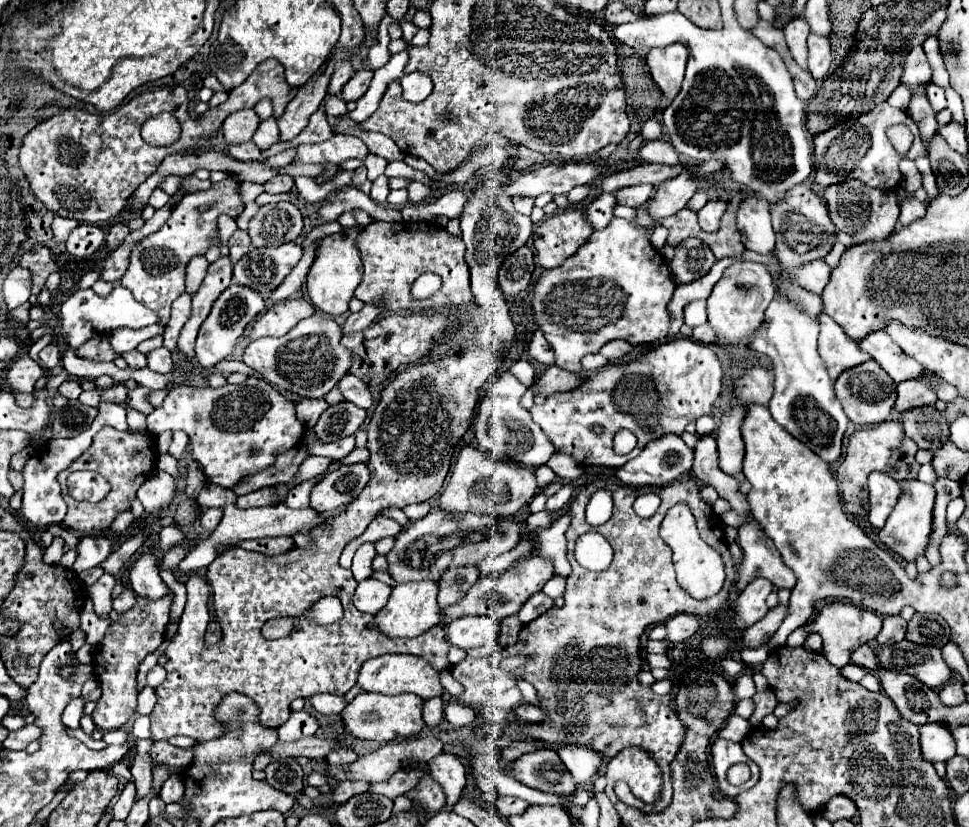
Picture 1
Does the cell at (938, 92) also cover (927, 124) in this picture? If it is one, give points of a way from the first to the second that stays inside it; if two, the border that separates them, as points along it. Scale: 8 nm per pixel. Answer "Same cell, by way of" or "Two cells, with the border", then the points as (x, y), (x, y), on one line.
Two cells, with the border (925, 86), (930, 105), (934, 108), (934, 111), (937, 114)

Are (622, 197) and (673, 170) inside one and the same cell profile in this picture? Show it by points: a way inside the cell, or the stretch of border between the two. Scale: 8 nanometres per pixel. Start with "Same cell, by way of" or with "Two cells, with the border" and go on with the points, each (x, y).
Two cells, with the border (614, 194), (616, 191), (618, 191), (618, 189), (623, 189), (624, 187), (636, 186), (641, 184), (650, 184), (653, 185), (655, 188)

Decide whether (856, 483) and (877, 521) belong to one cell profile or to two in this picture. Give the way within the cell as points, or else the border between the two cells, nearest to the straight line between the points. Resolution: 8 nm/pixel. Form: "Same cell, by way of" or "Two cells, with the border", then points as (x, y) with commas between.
Two cells, with the border (867, 517), (869, 513), (867, 480), (870, 473), (881, 471), (889, 474), (889, 476), (893, 476), (896, 481), (900, 482)

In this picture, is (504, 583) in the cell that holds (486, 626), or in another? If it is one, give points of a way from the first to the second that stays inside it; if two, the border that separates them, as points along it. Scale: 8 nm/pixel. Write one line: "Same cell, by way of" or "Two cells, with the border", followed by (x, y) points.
Two cells, with the border (446, 623), (461, 619), (462, 617), (466, 618), (469, 616), (492, 617), (492, 619), (501, 622)

